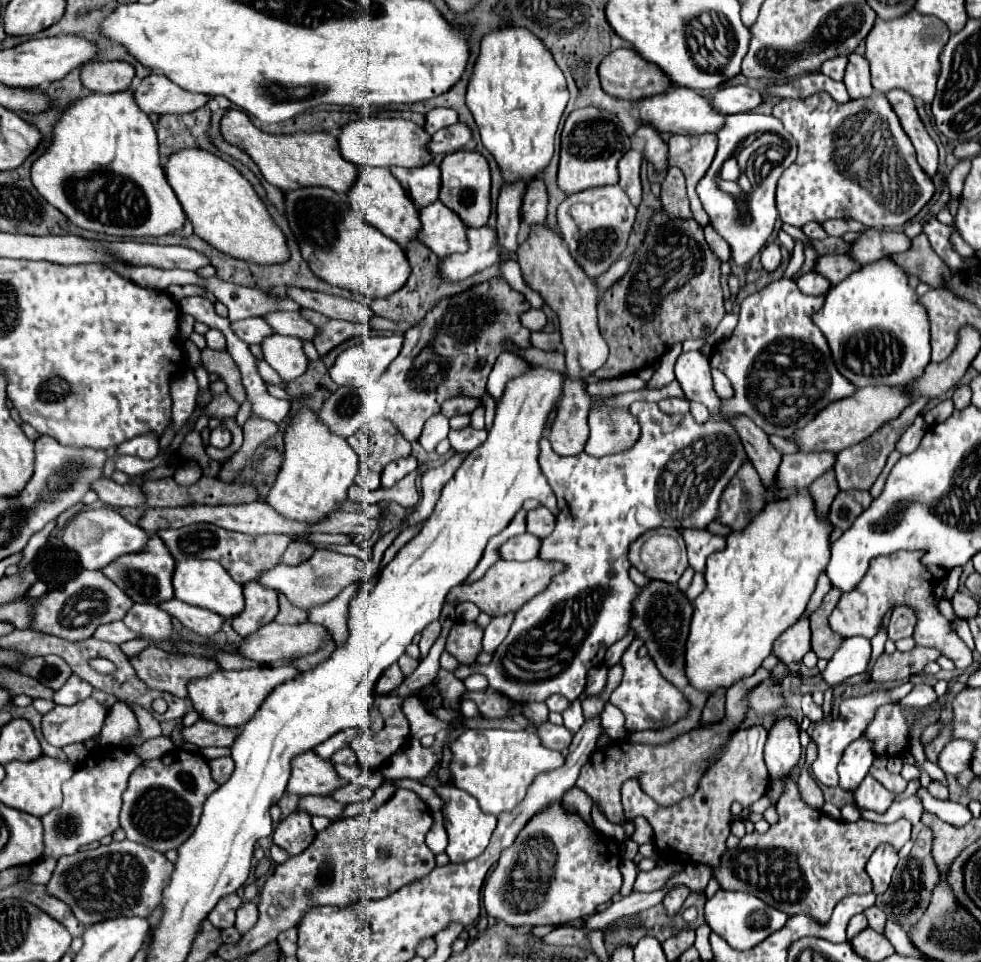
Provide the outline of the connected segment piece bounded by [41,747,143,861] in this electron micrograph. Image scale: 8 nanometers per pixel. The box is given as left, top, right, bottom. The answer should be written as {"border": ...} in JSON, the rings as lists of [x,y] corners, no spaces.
{"border":[[[97,747],[75,769],[75,775],[63,783],[63,803],[55,811],[43,815],[43,843],[45,855],[59,861],[63,855],[73,855],[83,845],[99,841],[119,829],[121,795],[127,789],[129,775],[143,763],[143,759],[123,747]]]}

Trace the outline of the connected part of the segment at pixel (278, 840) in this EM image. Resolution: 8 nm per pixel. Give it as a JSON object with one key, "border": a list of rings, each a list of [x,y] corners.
{"border":[[[295,811],[273,831],[273,843],[289,853],[289,857],[299,855],[315,839],[315,829],[311,827],[311,815]]]}

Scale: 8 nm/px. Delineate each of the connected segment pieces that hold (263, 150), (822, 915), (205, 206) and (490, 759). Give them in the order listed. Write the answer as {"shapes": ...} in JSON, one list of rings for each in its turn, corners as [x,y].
{"shapes":[[[[231,109],[221,119],[221,135],[227,143],[245,151],[255,161],[255,165],[261,169],[261,175],[271,185],[283,191],[319,185],[319,187],[329,187],[337,193],[347,193],[357,179],[359,169],[341,157],[337,139],[325,131],[269,135],[269,133],[259,131],[243,111]]],[[[793,773],[783,775],[779,781],[783,783],[783,793],[777,801],[779,823],[771,825],[763,835],[755,831],[747,833],[737,849],[729,849],[723,855],[721,867],[713,869],[713,875],[719,879],[721,889],[751,893],[789,917],[809,915],[817,923],[827,923],[839,899],[851,893],[871,893],[865,863],[881,843],[891,843],[895,849],[901,849],[909,841],[911,823],[907,819],[891,825],[865,819],[857,823],[835,821],[801,799]]],[[[183,149],[167,159],[165,175],[197,237],[225,255],[255,265],[279,265],[289,259],[281,227],[273,221],[251,183],[233,165],[203,149]]],[[[467,729],[451,743],[451,751],[453,763],[449,769],[453,783],[473,795],[479,801],[479,807],[491,815],[517,807],[525,799],[527,787],[539,773],[559,769],[565,763],[565,757],[559,751],[543,747],[537,735],[529,735],[525,731]]]]}

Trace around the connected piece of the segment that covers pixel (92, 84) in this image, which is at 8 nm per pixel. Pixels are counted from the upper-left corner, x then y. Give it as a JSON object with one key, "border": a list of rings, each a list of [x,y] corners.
{"border":[[[91,61],[81,67],[81,83],[93,93],[117,93],[131,87],[135,69],[125,61]]]}

